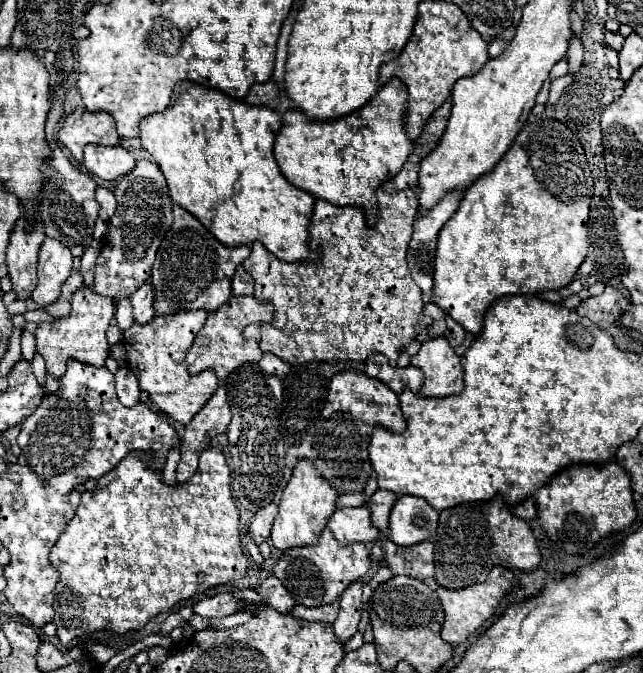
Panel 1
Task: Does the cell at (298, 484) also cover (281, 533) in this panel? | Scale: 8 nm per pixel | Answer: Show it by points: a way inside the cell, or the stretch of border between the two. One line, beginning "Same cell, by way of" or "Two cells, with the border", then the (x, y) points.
Same cell, by way of (298, 511)

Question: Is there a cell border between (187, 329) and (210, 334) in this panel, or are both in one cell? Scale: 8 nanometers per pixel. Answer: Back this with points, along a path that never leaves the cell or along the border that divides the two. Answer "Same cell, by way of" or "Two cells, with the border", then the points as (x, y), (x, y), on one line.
Two cells, with the border (208, 312), (206, 323), (197, 333), (193, 345), (187, 351), (185, 361), (187, 371), (191, 375), (196, 375), (206, 370), (213, 370), (221, 382)

